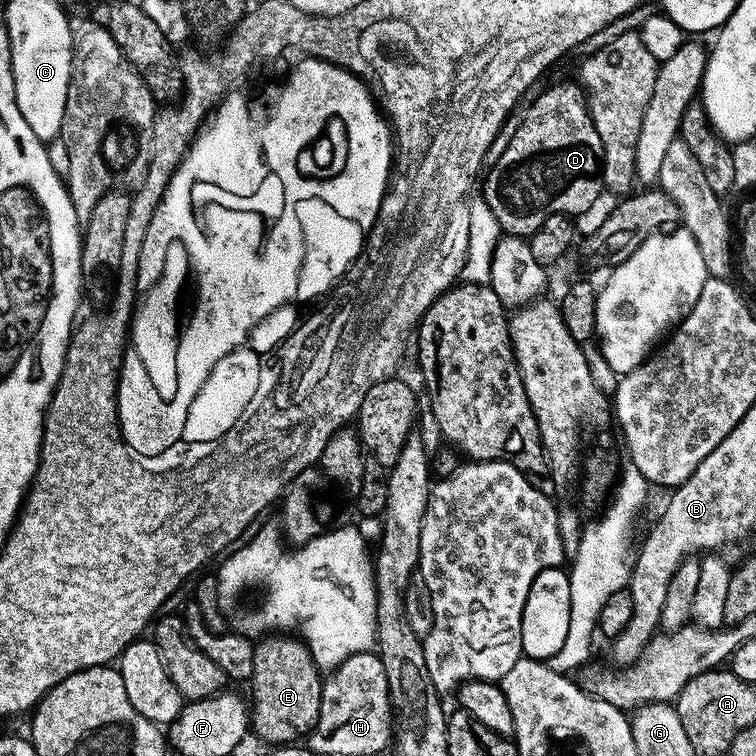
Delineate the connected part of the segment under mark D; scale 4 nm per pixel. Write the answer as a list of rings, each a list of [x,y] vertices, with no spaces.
[[[579,83],[573,84],[556,84],[553,88],[545,87],[539,98],[530,106],[527,111],[526,118],[522,121],[522,126],[514,133],[514,138],[511,138],[510,144],[506,146],[506,150],[502,151],[502,156],[487,169],[486,175],[483,177],[484,187],[482,193],[485,196],[486,202],[489,203],[490,209],[494,212],[494,217],[500,223],[501,229],[509,236],[519,236],[521,238],[529,238],[542,226],[543,222],[550,215],[563,212],[565,215],[576,218],[579,217],[579,212],[588,212],[596,204],[596,199],[599,198],[600,192],[605,191],[604,186],[604,147],[602,146],[602,138],[598,138],[598,130],[592,121],[592,114],[588,110],[588,101],[586,93]]]

